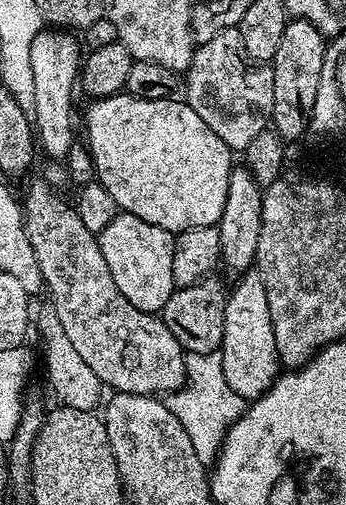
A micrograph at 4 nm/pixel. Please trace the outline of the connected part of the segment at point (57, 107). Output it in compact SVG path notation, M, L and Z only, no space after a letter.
M41 29L30 45L30 69L34 69L34 129L38 143L51 160L67 160L72 138L72 94L78 91L82 47L77 36L64 29Z

